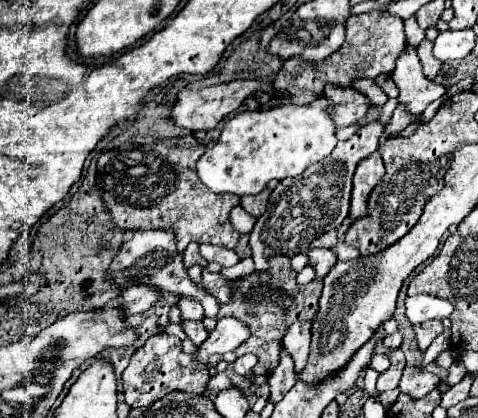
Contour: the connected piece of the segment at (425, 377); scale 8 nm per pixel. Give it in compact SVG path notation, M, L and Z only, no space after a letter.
M405 366L403 370L403 378L399 382L399 390L411 394L411 398L423 398L427 396L439 382L439 376L435 376L433 372L427 372L423 368L413 368L413 366Z

